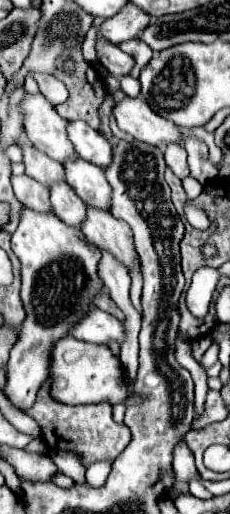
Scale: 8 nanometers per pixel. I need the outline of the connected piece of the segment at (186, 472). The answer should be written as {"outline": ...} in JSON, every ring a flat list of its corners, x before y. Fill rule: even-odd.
{"outline":[[180,440,176,446,174,446,174,472,178,474,178,480,182,482,188,482,190,478,198,476,198,470,194,466,194,460,192,460,192,452,190,448,186,446,184,440]]}

